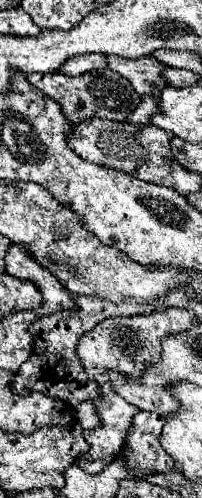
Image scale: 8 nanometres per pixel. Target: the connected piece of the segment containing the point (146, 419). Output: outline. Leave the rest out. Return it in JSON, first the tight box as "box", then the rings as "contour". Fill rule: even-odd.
{"box":[115,411,179,479],"contour":[[[145,411],[133,417],[125,443],[121,451],[115,455],[115,459],[125,461],[127,467],[135,471],[135,479],[179,469],[173,457],[167,455],[167,451],[159,443],[161,429],[167,417],[169,415],[157,415]]]}

